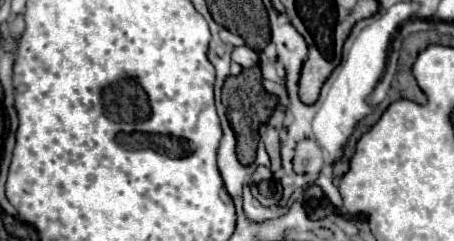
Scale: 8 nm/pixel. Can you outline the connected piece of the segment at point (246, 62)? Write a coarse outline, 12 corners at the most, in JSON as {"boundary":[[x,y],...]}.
{"boundary":[[249,46],[235,48],[231,58],[243,68],[259,66],[259,54]]}

